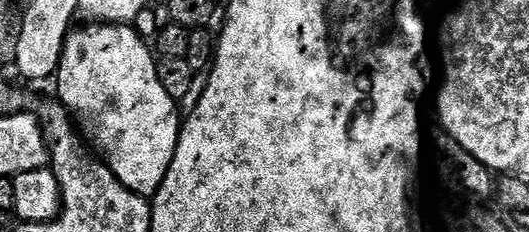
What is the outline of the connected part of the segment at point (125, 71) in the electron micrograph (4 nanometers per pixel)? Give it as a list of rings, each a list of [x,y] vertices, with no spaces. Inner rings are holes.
[[[88,23],[85,26],[85,29],[73,28],[65,39],[60,65],[54,74],[55,96],[74,118],[85,142],[102,155],[104,164],[114,171],[118,180],[140,197],[151,199],[162,187],[178,147],[182,117],[176,114],[177,98],[166,95],[162,83],[158,83],[157,58],[149,42],[131,24]]]

